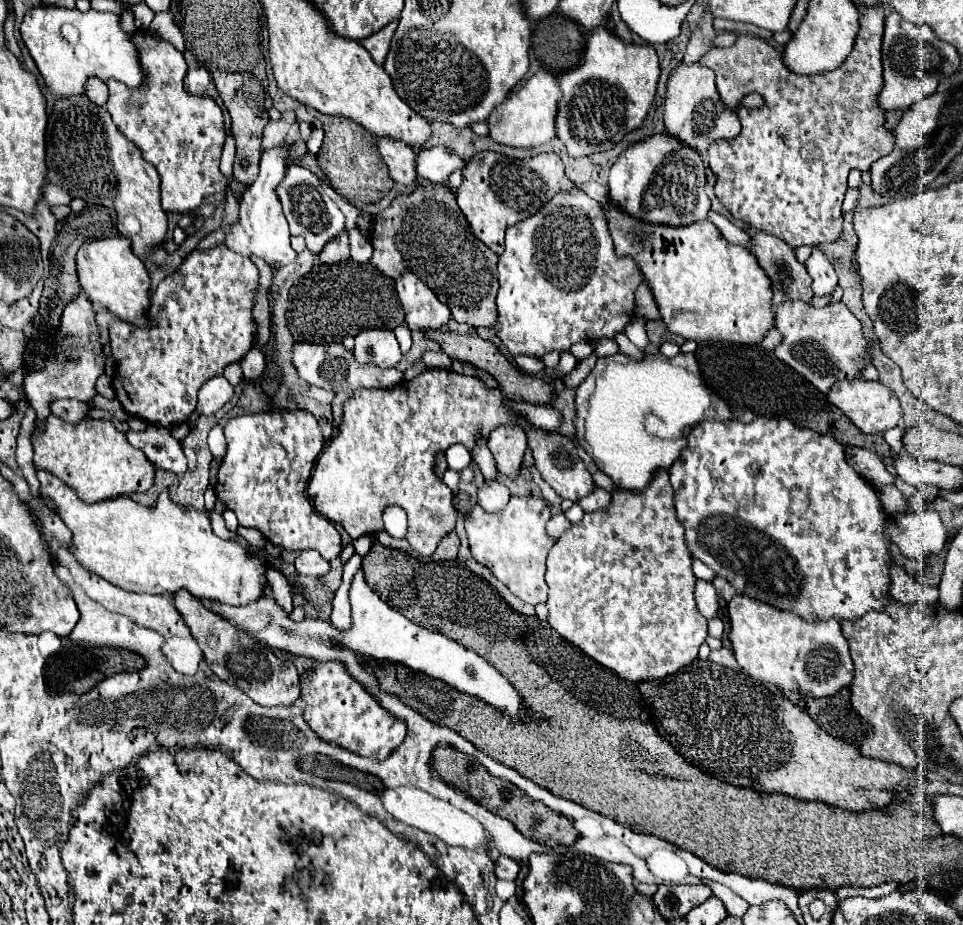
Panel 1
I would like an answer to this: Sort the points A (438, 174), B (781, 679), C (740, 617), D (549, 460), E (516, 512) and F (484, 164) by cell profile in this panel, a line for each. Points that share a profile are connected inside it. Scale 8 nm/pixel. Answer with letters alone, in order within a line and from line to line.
A
B C
D
E
F

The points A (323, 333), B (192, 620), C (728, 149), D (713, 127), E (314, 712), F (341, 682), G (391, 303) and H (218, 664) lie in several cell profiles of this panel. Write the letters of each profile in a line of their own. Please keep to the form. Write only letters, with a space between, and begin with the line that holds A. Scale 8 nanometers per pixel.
A G
B H
C
D
E F

